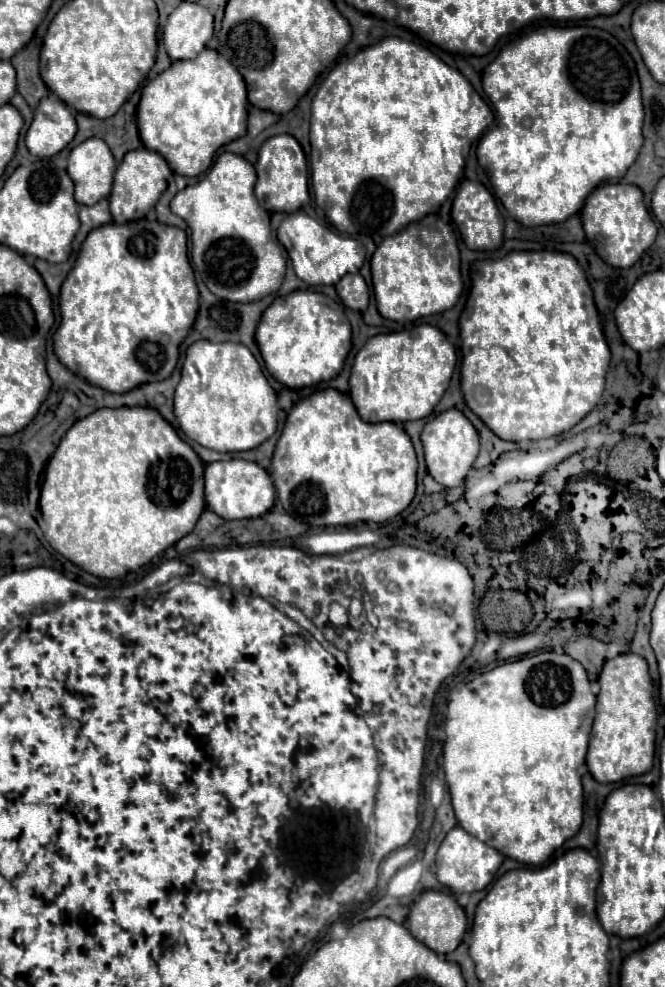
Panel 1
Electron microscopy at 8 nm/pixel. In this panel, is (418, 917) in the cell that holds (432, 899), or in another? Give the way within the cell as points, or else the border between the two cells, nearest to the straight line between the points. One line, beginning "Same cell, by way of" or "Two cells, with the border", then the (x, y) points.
Same cell, by way of (416, 915)

